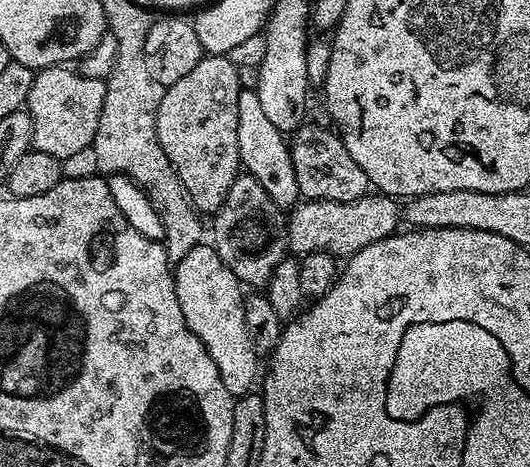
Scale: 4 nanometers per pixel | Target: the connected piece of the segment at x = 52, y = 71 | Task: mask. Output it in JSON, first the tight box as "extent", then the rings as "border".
{"extent":[25,65,107,160],"border":[[[62,65],[47,66],[38,71],[25,105],[28,116],[33,120],[32,147],[49,152],[49,156],[60,160],[75,158],[86,146],[88,149],[94,143],[107,91],[107,83],[102,77],[90,78],[71,69],[75,68]]]}

